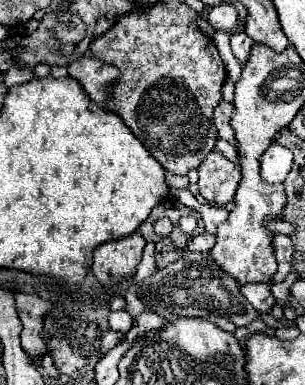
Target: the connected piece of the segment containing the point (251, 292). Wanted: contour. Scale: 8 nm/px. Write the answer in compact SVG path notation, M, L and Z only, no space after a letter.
M261 282L261 284L247 284L241 286L241 294L247 298L247 302L257 310L257 312L269 312L271 306L275 304L275 298L271 294L271 282Z

